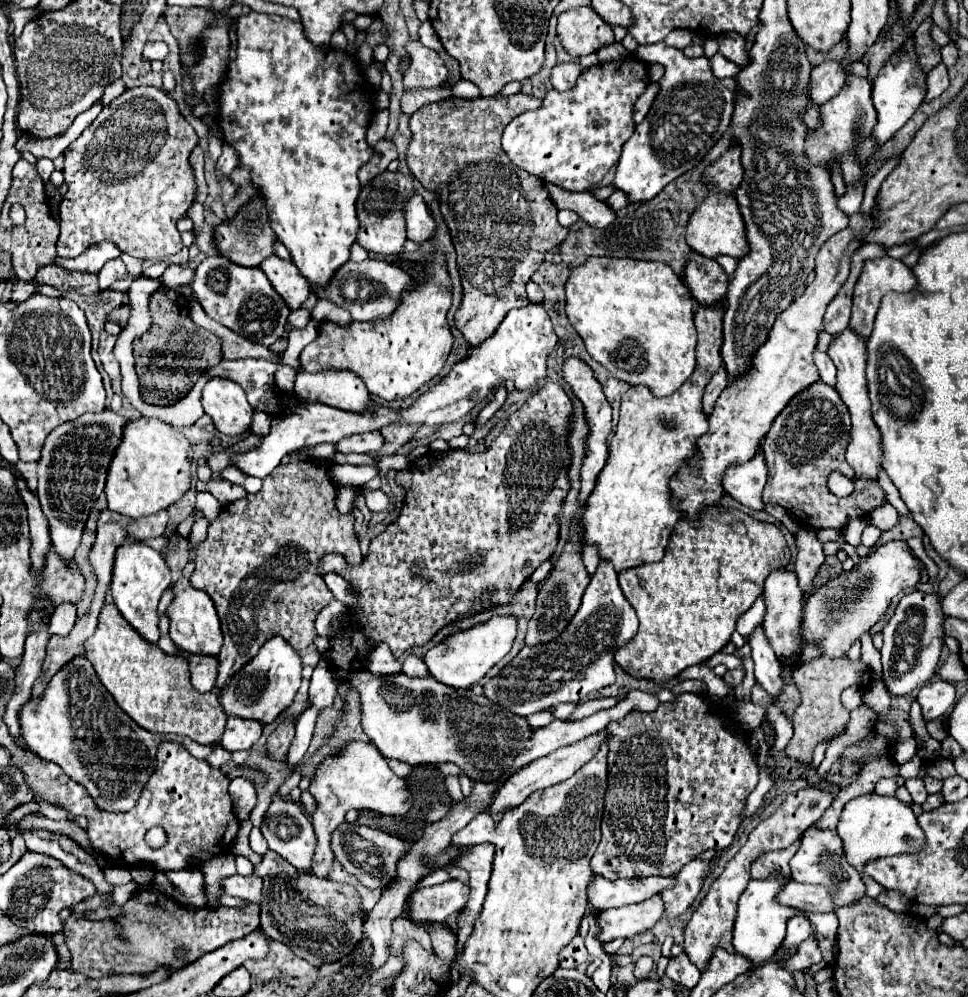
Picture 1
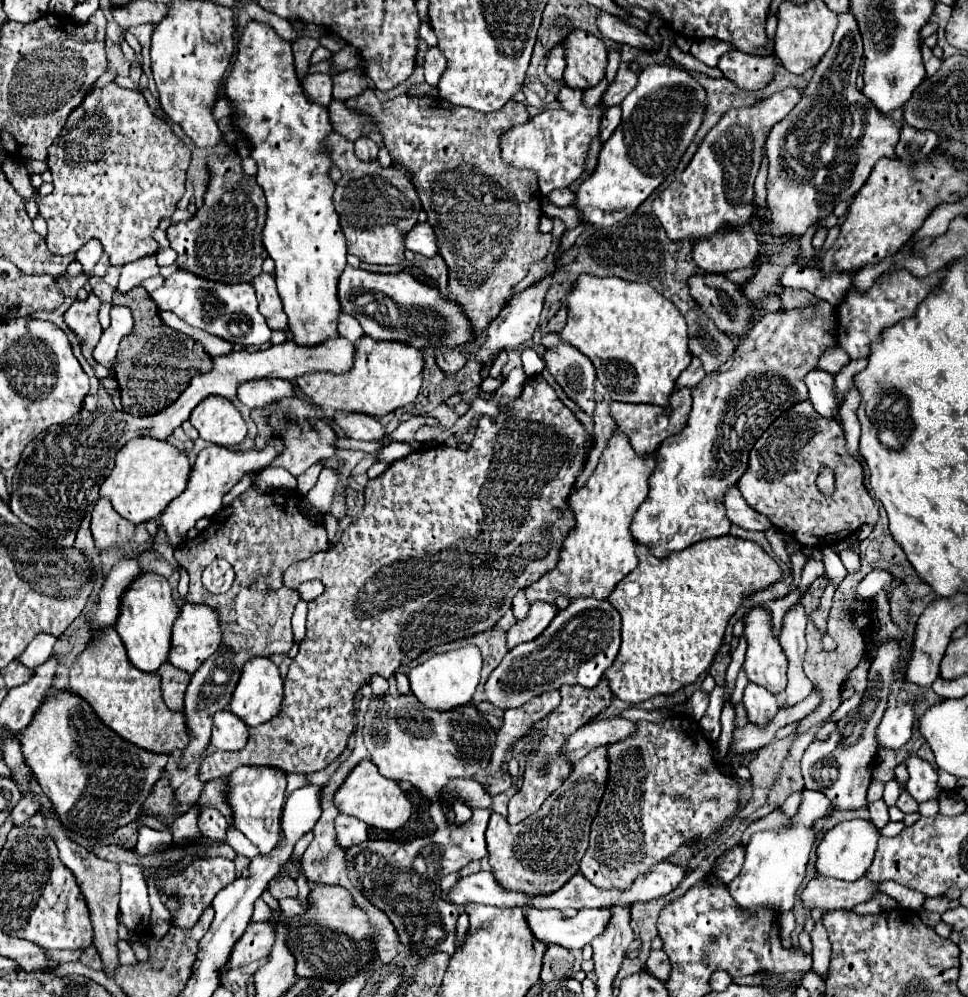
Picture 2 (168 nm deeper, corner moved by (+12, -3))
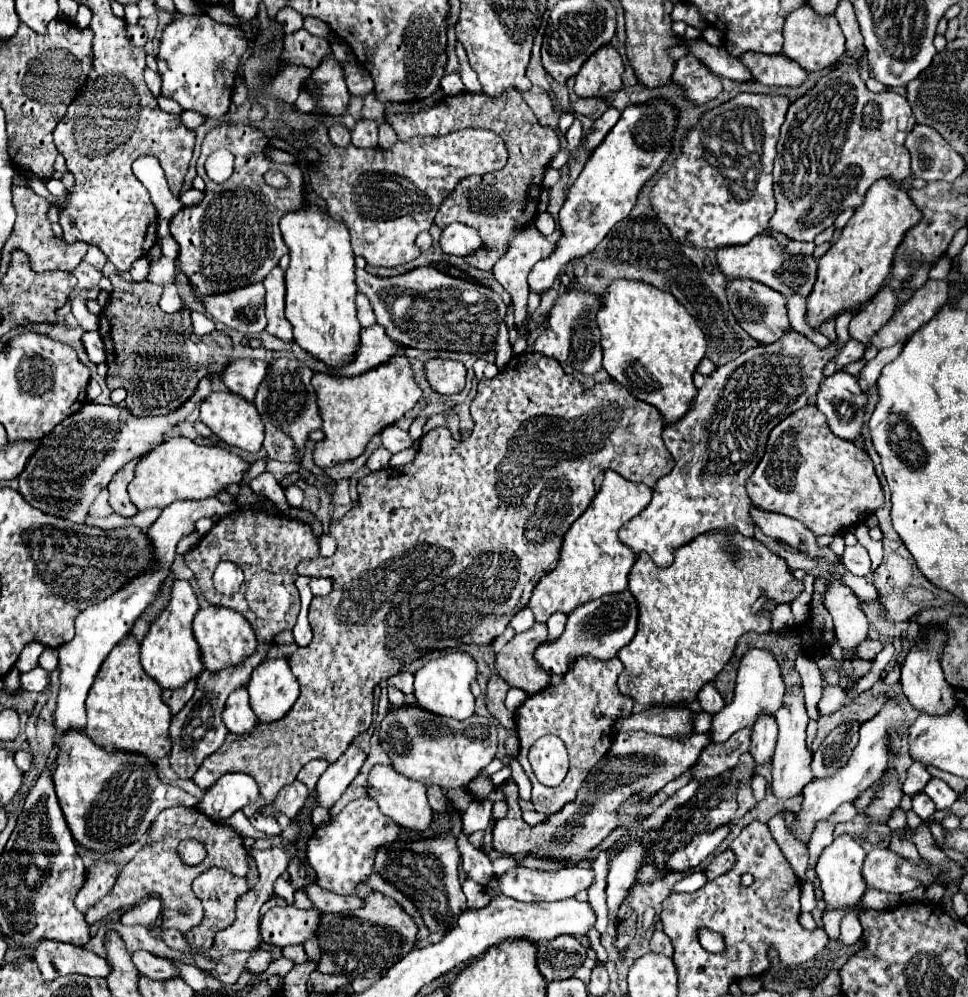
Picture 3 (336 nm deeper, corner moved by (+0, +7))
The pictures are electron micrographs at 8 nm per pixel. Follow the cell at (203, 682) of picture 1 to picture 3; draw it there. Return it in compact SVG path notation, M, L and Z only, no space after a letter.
M189 681L189 685L185 685L185 687L177 689L177 691L163 691L163 697L161 697L161 699L165 699L165 703L169 705L171 713L175 715L175 713L179 713L179 711L185 707L185 703L193 697L195 687L197 687L195 681Z

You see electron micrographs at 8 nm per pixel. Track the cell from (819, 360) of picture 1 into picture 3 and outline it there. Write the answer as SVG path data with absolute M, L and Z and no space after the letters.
M837 371L821 383L815 405L827 417L827 425L837 437L861 441L867 393L857 385L857 377Z

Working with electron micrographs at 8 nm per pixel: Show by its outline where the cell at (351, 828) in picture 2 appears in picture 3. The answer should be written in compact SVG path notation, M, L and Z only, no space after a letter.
M371 797L351 801L337 817L329 819L327 825L315 829L307 841L307 865L315 871L315 883L321 889L329 889L337 895L355 895L357 885L365 883L375 873L375 853L379 847L395 843L399 837L399 825L377 809Z

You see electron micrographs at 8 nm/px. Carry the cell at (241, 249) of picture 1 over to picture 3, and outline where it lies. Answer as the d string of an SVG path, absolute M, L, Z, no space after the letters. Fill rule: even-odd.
M223 121L203 139L201 155L197 159L197 173L205 181L205 197L199 205L183 207L169 221L169 231L179 245L177 269L187 275L189 283L201 295L225 293L229 289L259 283L273 267L277 267L279 259L289 253L279 231L279 219L285 213L299 211L303 207L303 173L297 165L279 165L279 169L289 177L291 187L269 187L263 181L265 171L273 165L265 157L267 147L269 137L263 131L239 121ZM221 147L235 155L235 169L233 175L219 185L207 177L203 163Z

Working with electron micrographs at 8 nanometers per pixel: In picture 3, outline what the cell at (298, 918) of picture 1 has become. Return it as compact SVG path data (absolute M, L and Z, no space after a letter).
M371 893L365 899L365 907L361 907L357 915L325 913L321 917L317 941L321 947L321 973L347 975L351 979L379 977L417 945L417 923L395 899L381 893Z

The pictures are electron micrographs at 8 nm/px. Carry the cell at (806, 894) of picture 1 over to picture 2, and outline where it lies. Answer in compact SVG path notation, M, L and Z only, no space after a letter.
M813 877L801 891L801 901L807 911L853 909L857 903L867 901L877 891L877 883L871 883L867 877L861 877L853 883L837 881L833 877Z

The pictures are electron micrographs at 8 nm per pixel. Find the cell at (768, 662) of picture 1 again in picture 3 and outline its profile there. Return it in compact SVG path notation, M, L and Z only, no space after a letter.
M765 715L753 725L753 733L751 733L749 753L753 755L755 765L765 765L765 763L771 761L773 751L775 751L775 743L777 743L775 717Z

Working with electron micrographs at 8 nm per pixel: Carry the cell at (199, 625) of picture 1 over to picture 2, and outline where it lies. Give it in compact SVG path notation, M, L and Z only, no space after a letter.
M185 603L177 615L177 621L171 629L171 649L169 649L169 663L193 673L221 643L221 629L217 621L217 613L207 605L193 605Z

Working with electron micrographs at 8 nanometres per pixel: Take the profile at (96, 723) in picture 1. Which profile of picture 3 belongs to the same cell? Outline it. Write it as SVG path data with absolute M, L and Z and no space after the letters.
M65 733L61 741L57 741L59 755L57 755L57 767L55 767L55 791L59 797L59 805L63 809L65 821L73 833L73 841L81 845L87 851L95 853L109 853L113 849L127 847L135 841L139 841L145 831L149 829L151 821L167 807L195 807L197 799L175 785L165 785L157 779L155 765L137 753L107 753L99 745L93 745L93 741L85 733Z

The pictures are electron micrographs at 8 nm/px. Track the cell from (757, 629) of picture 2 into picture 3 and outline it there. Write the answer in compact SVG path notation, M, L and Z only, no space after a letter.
M751 649L741 659L741 667L739 667L739 673L737 673L731 705L725 705L713 717L713 723L711 723L711 729L709 729L713 743L725 743L735 731L755 725L755 721L761 715L775 715L777 709L783 705L783 695L785 695L785 683L781 679L779 663L775 661L775 657L769 651Z

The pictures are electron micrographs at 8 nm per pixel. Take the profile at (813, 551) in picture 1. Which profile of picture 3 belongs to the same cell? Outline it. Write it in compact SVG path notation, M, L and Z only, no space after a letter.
M795 689L793 693L785 695L783 707L775 713L775 721L779 725L779 737L777 737L777 747L775 747L775 755L773 755L771 793L777 795L777 799L789 799L789 797L801 795L803 787L813 779L813 773L811 773L813 753L805 743L805 727L809 723L809 717L805 711L803 689Z

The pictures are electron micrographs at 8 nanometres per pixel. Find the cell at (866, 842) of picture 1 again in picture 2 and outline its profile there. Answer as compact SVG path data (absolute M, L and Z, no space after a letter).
M849 819L837 823L833 829L829 829L819 847L817 847L817 871L819 875L825 877L835 877L843 881L855 881L863 877L865 869L873 863L875 851L877 851L877 841L881 839L881 829L867 819Z

